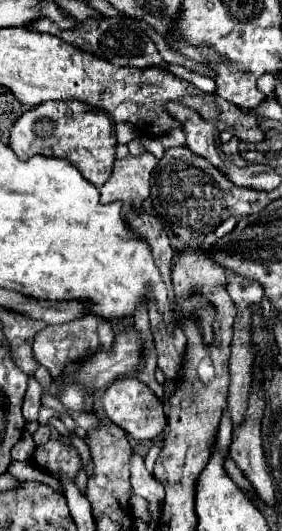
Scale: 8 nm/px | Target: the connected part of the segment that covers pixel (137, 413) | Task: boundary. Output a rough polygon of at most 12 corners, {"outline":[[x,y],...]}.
{"outline":[[137,378],[103,394],[111,422],[135,440],[157,440],[167,426],[163,400]]}

